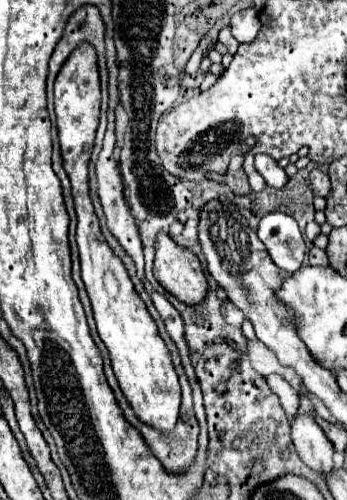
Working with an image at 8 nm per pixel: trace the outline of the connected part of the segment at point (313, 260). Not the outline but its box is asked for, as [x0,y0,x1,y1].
[308,247,328,265]

